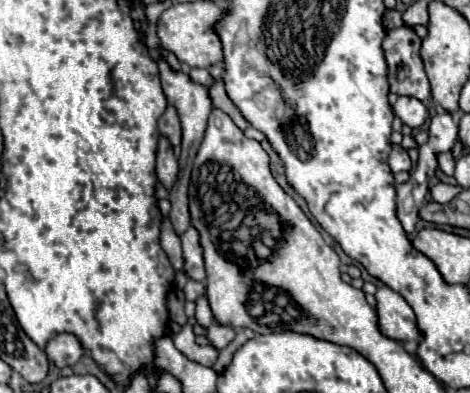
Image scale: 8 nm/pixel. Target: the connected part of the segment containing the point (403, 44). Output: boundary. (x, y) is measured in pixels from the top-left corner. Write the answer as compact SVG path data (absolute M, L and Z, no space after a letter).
M406 26L388 30L382 48L388 60L390 90L398 96L414 96L426 100L430 96L430 84L420 58L422 38Z

